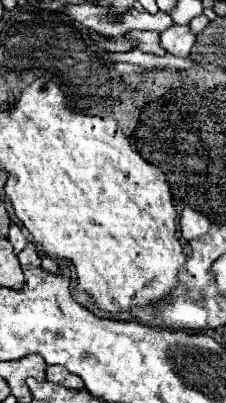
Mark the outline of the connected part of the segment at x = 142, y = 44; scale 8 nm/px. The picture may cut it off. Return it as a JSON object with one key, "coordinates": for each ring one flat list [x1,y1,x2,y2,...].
{"coordinates":[[132,30,126,34,128,40,134,40,136,42,136,48,140,48,142,52,150,52,150,54,156,54,156,56,164,56,164,48,160,46,160,34,156,32,140,32,140,30]]}

